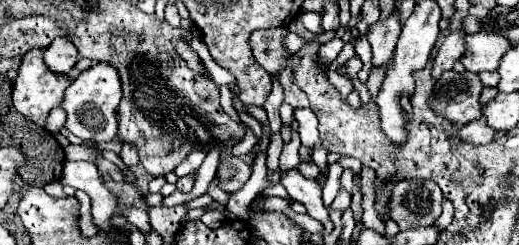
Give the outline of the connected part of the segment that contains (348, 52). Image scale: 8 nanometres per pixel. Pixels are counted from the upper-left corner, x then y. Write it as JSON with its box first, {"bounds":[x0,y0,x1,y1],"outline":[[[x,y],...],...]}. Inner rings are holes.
{"bounds":[329,37,356,70],"outline":[[[351,37],[351,40],[351,43],[346,43],[344,45],[338,57],[331,63],[329,69],[334,67],[337,70],[339,66],[345,64],[350,58],[352,58],[355,55],[353,43],[356,39],[354,37]]]}

